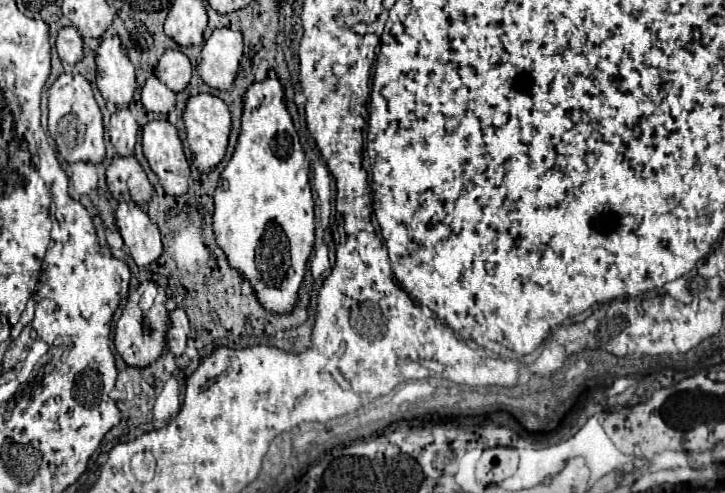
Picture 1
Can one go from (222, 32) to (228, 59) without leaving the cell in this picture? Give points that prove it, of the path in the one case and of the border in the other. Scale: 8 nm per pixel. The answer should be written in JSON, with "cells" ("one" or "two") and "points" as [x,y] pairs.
{"cells":"one","points":[[228,45]]}

